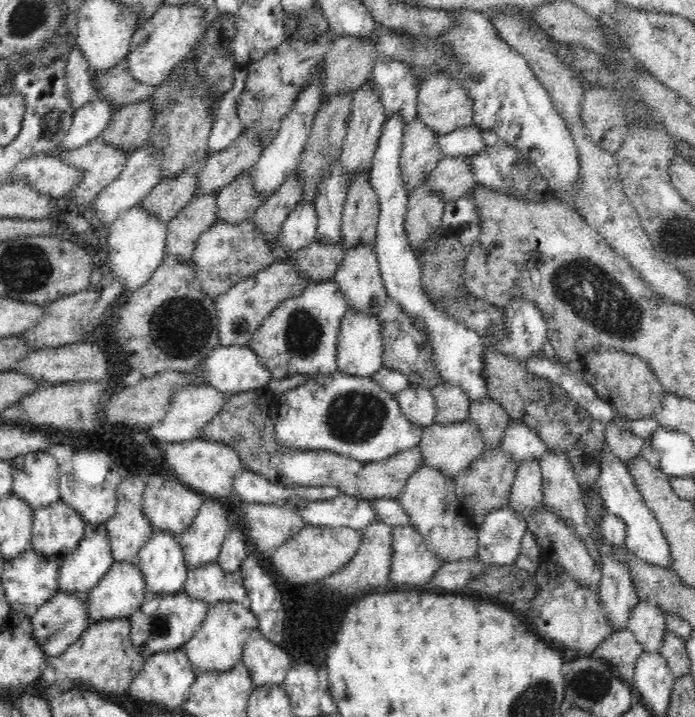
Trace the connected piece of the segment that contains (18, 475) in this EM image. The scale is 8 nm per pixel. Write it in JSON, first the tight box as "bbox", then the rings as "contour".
{"bbox":[10,451,60,510],"contour":[[[47,451],[18,455],[10,459],[13,468],[12,492],[34,510],[60,501],[59,464]]]}

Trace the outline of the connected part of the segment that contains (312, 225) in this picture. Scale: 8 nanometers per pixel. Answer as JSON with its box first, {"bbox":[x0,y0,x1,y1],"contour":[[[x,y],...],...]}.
{"bbox":[281,199,318,254],"contour":[[[301,199],[281,228],[281,245],[289,254],[308,246],[317,238],[318,217],[314,202]]]}

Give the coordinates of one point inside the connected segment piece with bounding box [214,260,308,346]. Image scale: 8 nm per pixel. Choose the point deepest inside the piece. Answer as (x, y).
(241, 310)

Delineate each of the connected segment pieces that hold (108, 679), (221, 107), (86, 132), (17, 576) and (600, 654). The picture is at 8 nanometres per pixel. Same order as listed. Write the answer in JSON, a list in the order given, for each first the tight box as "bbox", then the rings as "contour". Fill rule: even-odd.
[{"bbox":[36,618,145,697],"contour":[[[128,618],[102,620],[94,623],[61,656],[48,657],[41,680],[36,688],[41,692],[94,691],[125,697],[134,678],[145,663],[131,642],[131,623]]]},{"bbox":[209,66,247,156],"contour":[[[233,66],[233,85],[228,92],[223,94],[219,100],[215,117],[213,118],[213,128],[209,135],[210,156],[218,154],[244,132],[240,117],[238,116],[238,96],[244,90],[247,76],[247,66]]]},{"bbox":[61,98,115,151],"contour":[[[96,98],[75,110],[71,118],[71,128],[61,145],[63,151],[76,150],[90,140],[100,138],[115,111],[112,103],[104,98]]]},{"bbox":[1,548,60,618],"contour":[[[33,548],[25,550],[20,556],[9,560],[3,570],[1,585],[13,612],[22,612],[30,618],[35,616],[47,600],[58,593],[58,572],[60,566],[57,561],[50,560],[36,552]]]},{"bbox":[591,630,644,684],"contour":[[[628,630],[613,632],[606,641],[600,643],[591,655],[596,660],[603,659],[610,663],[618,679],[625,684],[633,684],[636,661],[644,652],[635,635]]]}]

